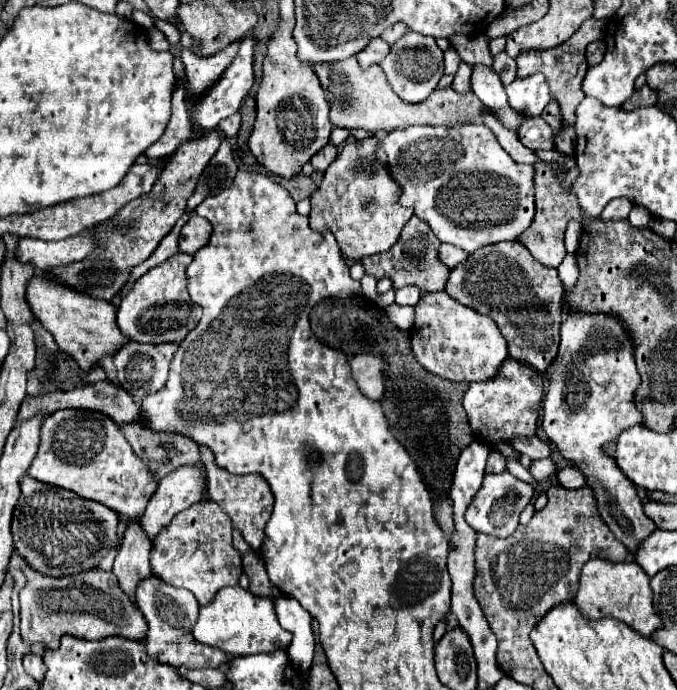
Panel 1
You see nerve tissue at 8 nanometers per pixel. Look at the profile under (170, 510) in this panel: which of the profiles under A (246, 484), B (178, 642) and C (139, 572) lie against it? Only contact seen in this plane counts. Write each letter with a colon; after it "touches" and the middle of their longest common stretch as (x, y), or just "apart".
A: touches (204, 479)
B: apart
C: touches (143, 531)

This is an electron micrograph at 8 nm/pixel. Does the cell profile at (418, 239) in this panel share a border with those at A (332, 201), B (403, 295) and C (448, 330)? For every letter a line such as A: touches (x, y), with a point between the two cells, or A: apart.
A: touches (393, 243)
B: touches (409, 285)
C: touches (433, 291)

